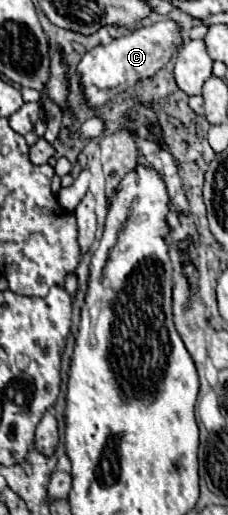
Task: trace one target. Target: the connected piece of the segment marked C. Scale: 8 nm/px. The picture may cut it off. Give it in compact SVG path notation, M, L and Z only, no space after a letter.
M165 20L147 28L139 28L123 38L113 40L107 46L97 46L87 50L77 64L77 72L89 108L101 108L117 94L125 92L127 88L135 86L145 78L151 78L159 68L163 68L171 60L173 52L181 44L181 36L183 34L177 28L177 24L173 20Z

